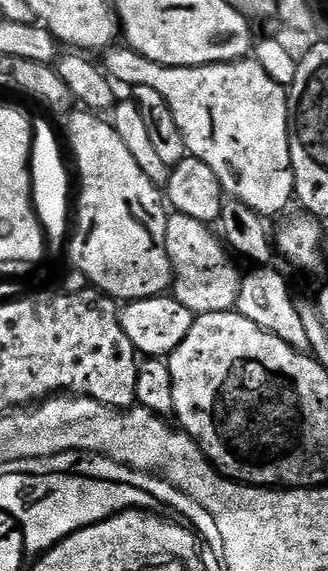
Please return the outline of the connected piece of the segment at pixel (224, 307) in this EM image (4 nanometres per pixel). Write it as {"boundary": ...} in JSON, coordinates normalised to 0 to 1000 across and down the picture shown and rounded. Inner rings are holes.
{"boundary":[[[527,371],[500,394],[494,427],[524,454],[524,483],[530,487],[530,518],[555,538],[567,538],[588,552],[613,548],[704,548],[720,539],[732,520],[738,473],[707,459],[710,445],[689,434],[686,424],[643,406],[637,396],[604,384],[579,384],[579,377]]]}

